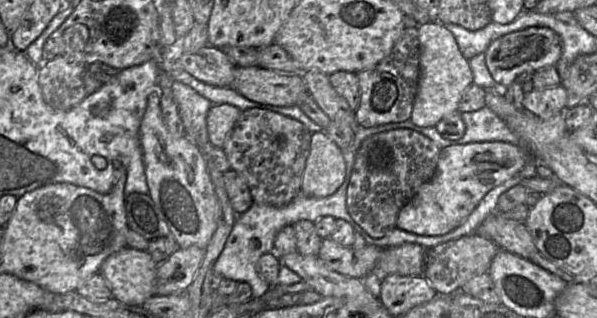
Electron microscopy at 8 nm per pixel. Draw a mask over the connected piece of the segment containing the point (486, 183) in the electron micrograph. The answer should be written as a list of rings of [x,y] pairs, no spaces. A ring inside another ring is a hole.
[[[500,141],[441,149],[433,177],[400,209],[396,228],[421,236],[440,236],[452,231],[466,220],[489,191],[519,175],[531,159],[524,145]]]

